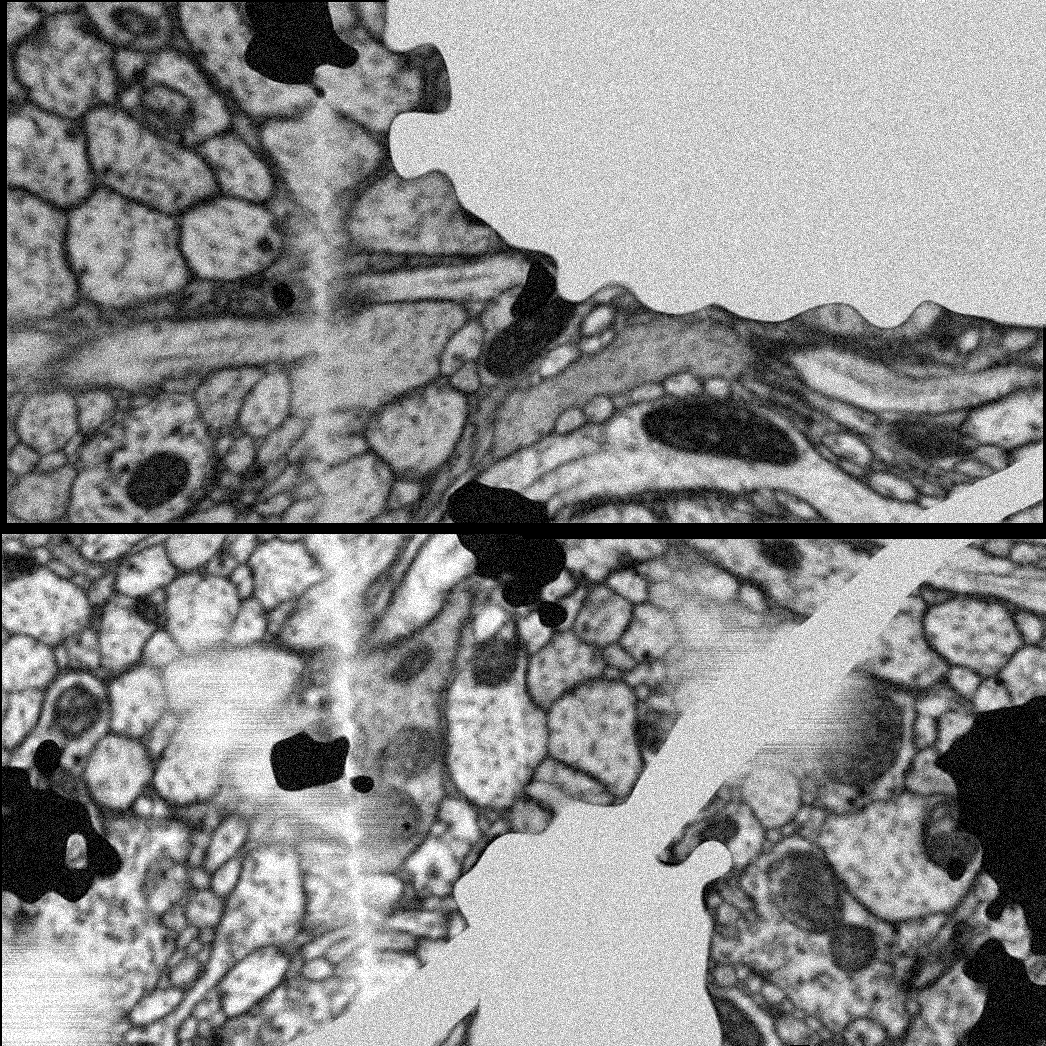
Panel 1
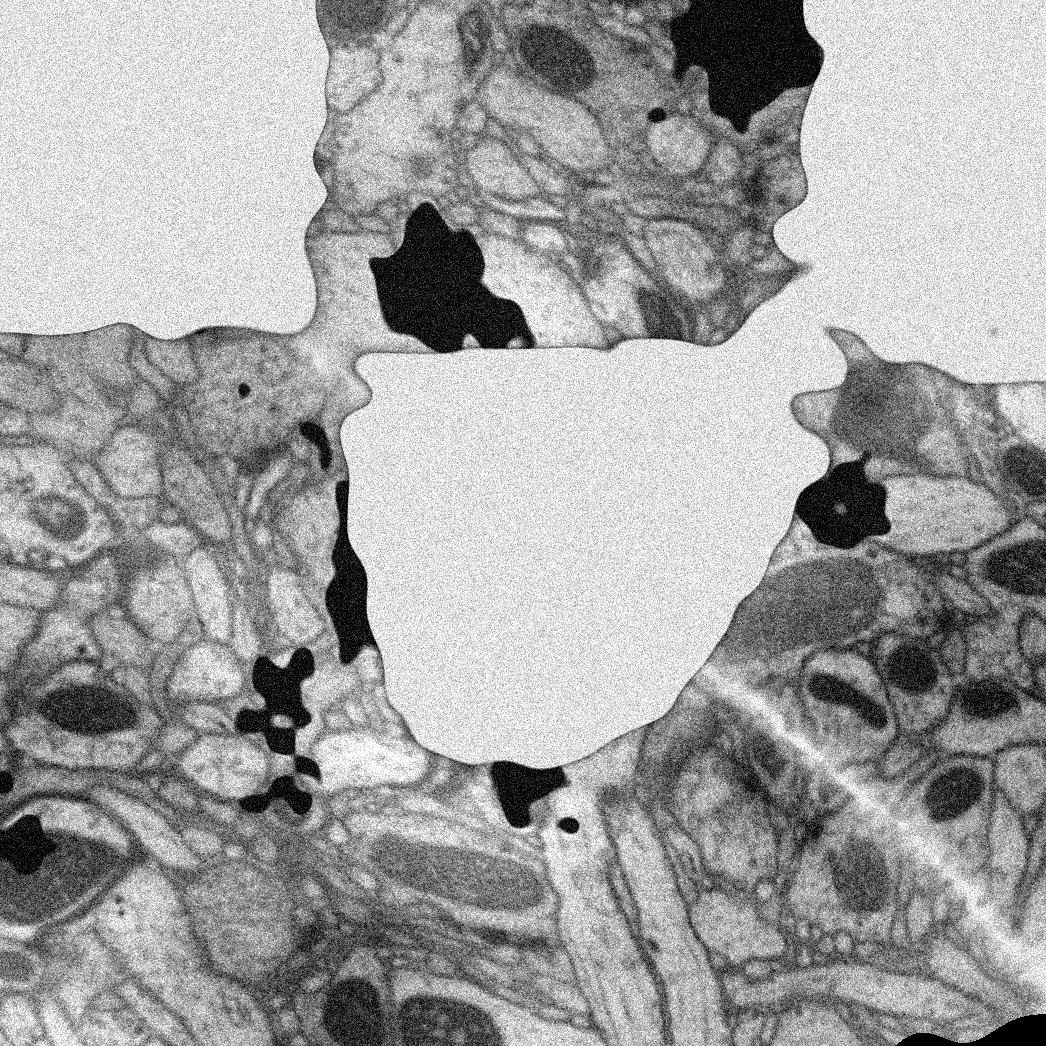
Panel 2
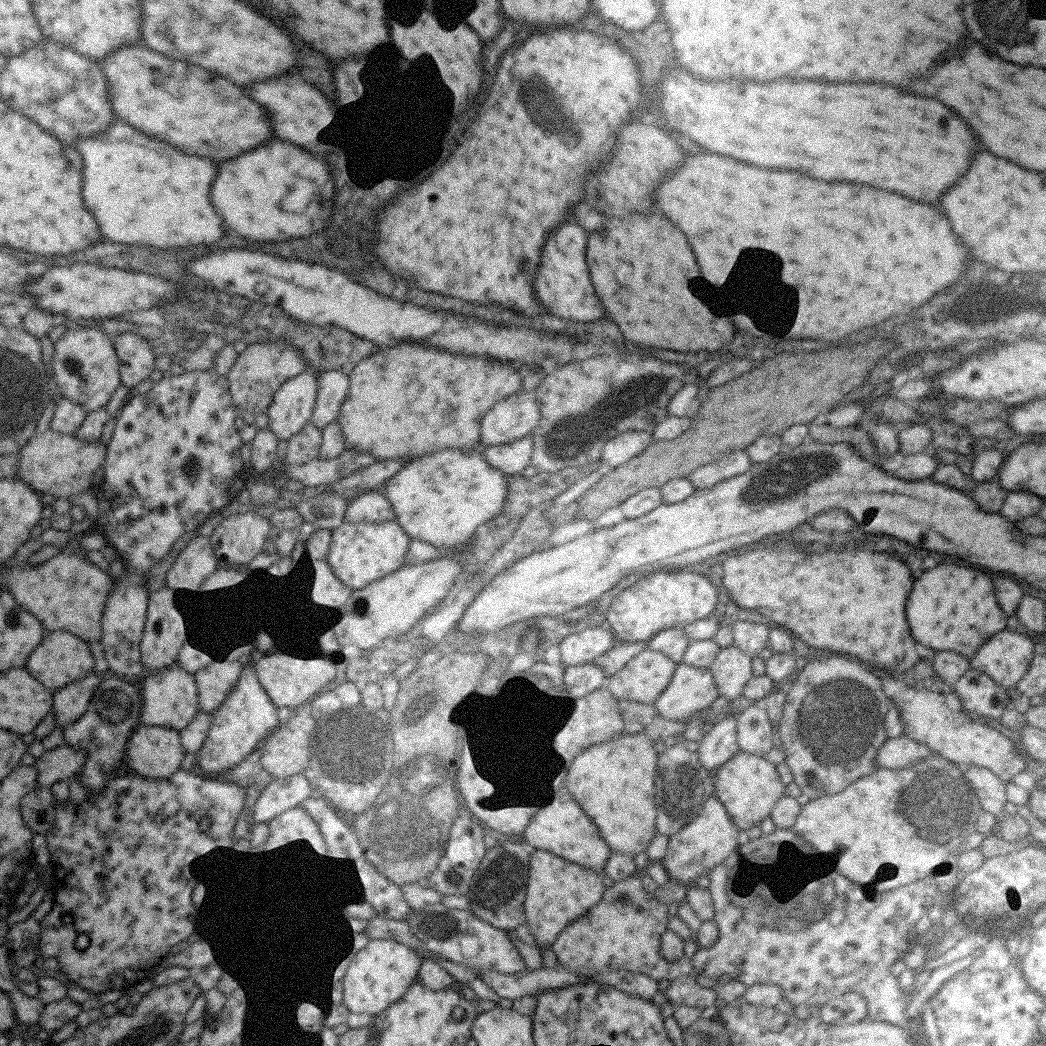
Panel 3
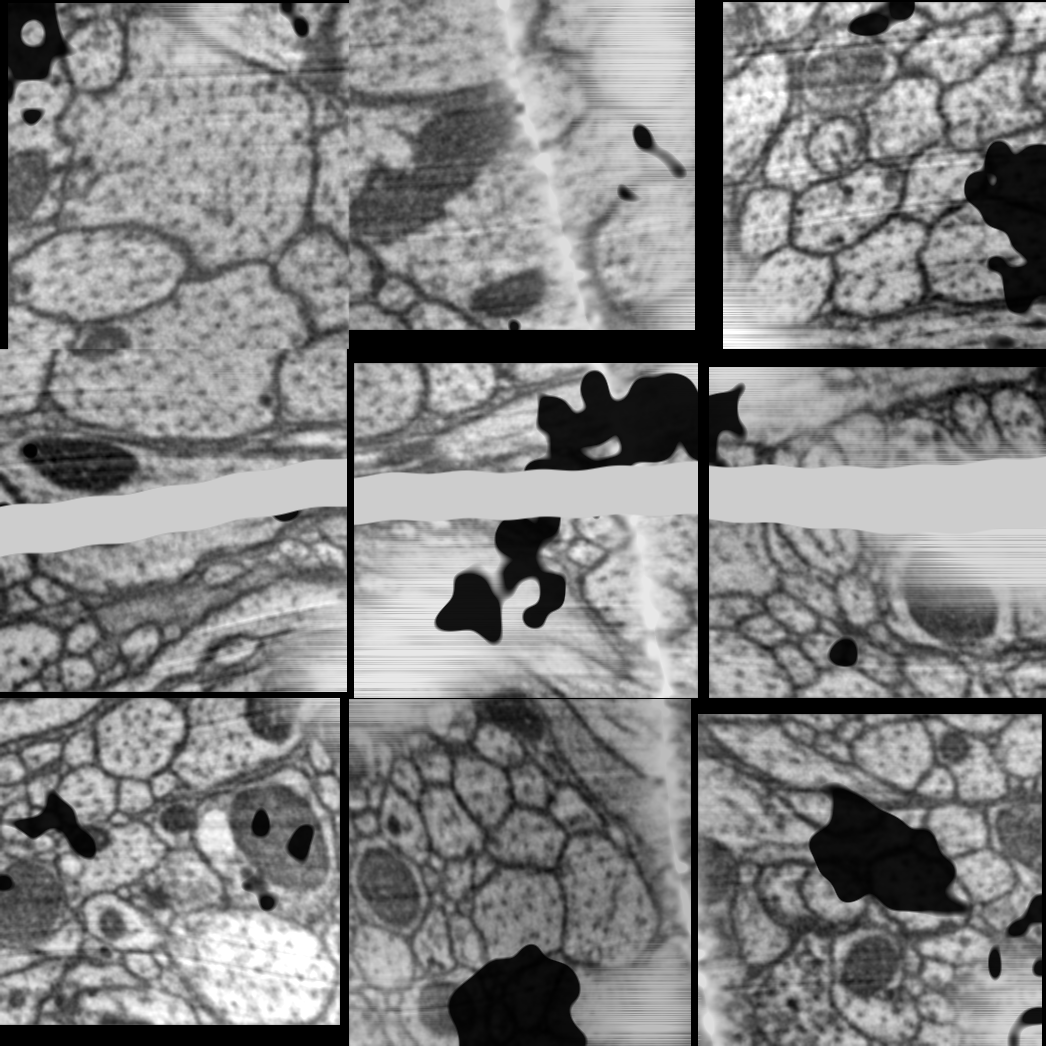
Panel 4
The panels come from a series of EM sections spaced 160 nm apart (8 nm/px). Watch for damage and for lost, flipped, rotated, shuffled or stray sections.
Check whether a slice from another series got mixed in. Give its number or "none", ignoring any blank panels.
2

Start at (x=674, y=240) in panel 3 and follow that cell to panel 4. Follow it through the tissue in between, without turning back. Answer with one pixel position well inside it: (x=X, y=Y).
(x=361, y=390)

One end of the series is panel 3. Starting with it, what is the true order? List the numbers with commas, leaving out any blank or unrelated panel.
3, 1, 4

